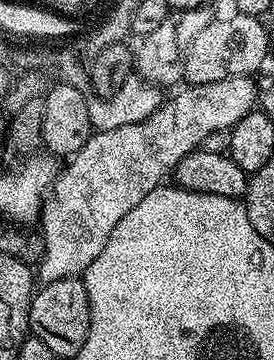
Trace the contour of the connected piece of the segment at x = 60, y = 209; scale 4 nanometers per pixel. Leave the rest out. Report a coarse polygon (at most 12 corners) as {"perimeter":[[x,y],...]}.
{"perimeter":[[250,75],[184,86],[95,131],[40,210],[40,284],[82,276],[209,134],[256,110]]}

